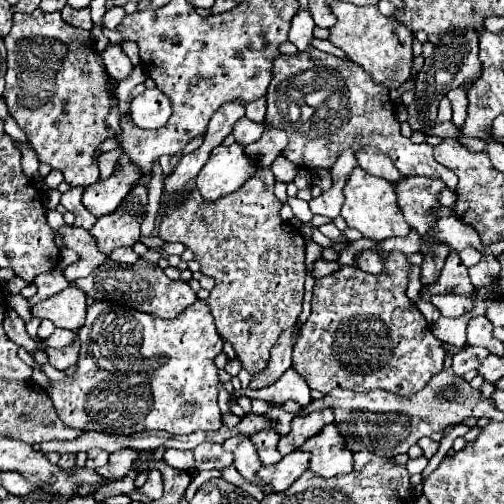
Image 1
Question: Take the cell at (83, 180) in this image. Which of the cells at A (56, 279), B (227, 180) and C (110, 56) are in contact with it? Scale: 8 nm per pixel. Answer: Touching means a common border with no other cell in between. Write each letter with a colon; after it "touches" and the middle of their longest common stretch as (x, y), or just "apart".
A: apart
B: apart
C: touches (104, 69)

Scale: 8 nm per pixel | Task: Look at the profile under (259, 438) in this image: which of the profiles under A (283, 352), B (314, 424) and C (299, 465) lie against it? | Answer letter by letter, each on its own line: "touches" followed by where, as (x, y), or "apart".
A: apart
B: touches (277, 447)
C: touches (273, 464)

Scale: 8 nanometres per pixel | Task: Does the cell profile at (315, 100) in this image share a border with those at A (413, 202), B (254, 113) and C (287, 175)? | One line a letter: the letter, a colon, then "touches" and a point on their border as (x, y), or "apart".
A: touches (426, 176)
B: touches (266, 108)
C: touches (290, 160)

